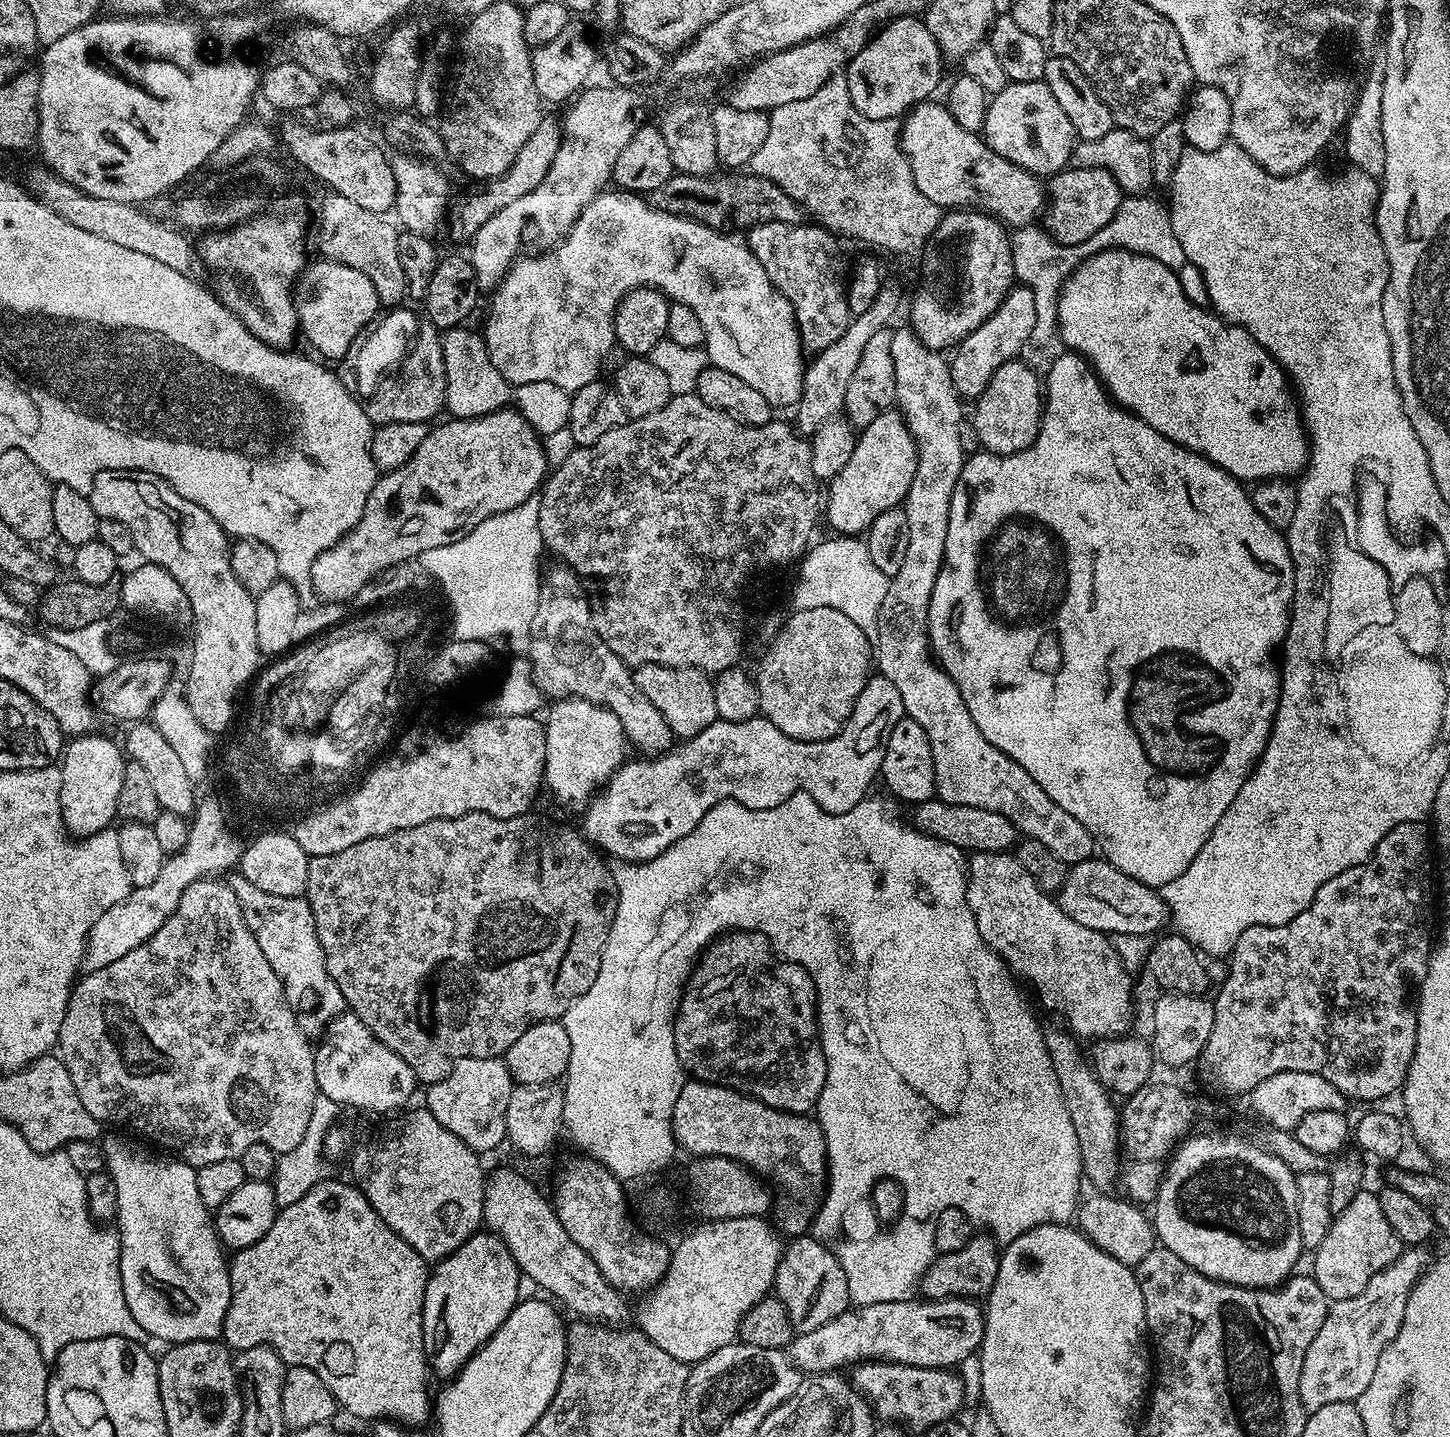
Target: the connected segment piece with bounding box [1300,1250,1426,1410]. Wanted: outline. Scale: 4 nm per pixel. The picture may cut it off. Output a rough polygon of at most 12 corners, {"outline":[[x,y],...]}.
{"outline":[[1404,1250],[1328,1309],[1300,1371],[1305,1409],[1359,1401],[1425,1271]]}

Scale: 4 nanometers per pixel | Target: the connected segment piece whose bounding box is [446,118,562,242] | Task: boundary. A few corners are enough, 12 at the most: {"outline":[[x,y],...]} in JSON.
{"outline":[[541,119],[506,172],[451,205],[446,228],[472,236],[530,194],[558,154],[559,119]]}

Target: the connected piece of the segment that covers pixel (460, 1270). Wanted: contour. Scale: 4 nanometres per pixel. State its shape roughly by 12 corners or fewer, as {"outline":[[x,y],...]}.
{"outline":[[480,1230],[431,1269],[424,1342],[455,1377],[511,1314],[522,1273]]}

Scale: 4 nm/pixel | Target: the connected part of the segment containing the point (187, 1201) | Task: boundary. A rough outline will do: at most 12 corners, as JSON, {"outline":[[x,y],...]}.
{"outline":[[102,1140],[126,1304],[169,1345],[220,1340],[226,1249],[197,1169]]}

